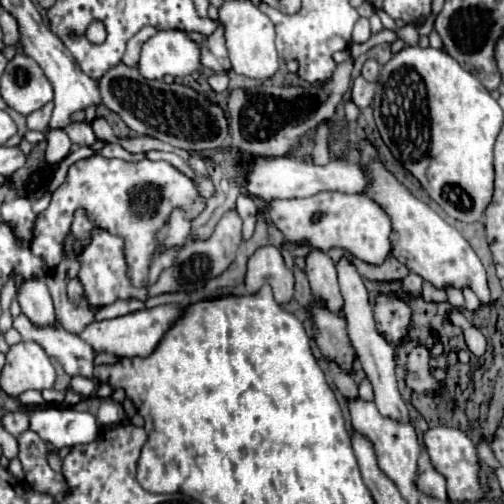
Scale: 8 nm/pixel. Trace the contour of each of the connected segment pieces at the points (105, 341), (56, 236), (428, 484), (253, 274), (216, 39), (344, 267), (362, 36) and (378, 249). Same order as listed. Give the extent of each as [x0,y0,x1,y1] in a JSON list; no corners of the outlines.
[[80,306,184,356],[30,154,206,288],[416,450,446,500],[246,246,294,304],[200,26,230,72],[336,258,408,422],[352,18,370,44],[268,192,390,264]]

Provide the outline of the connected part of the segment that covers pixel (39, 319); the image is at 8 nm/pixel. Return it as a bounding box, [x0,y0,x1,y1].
[16,276,56,326]

